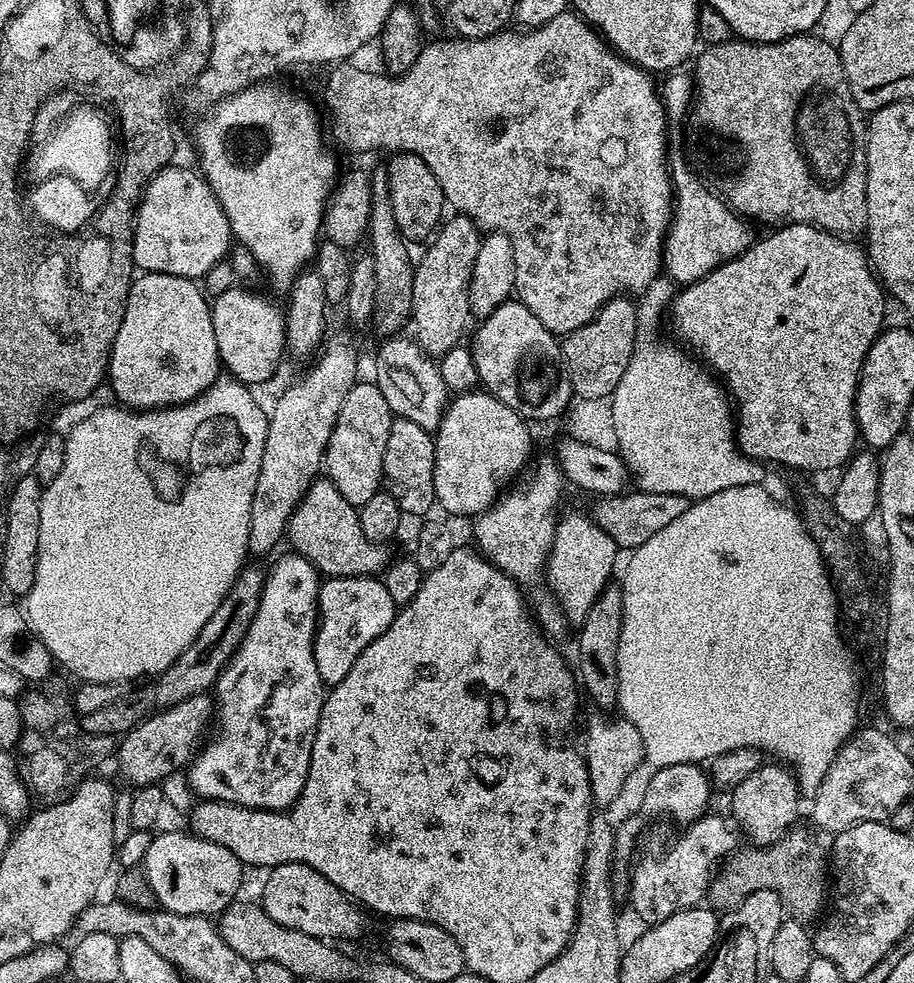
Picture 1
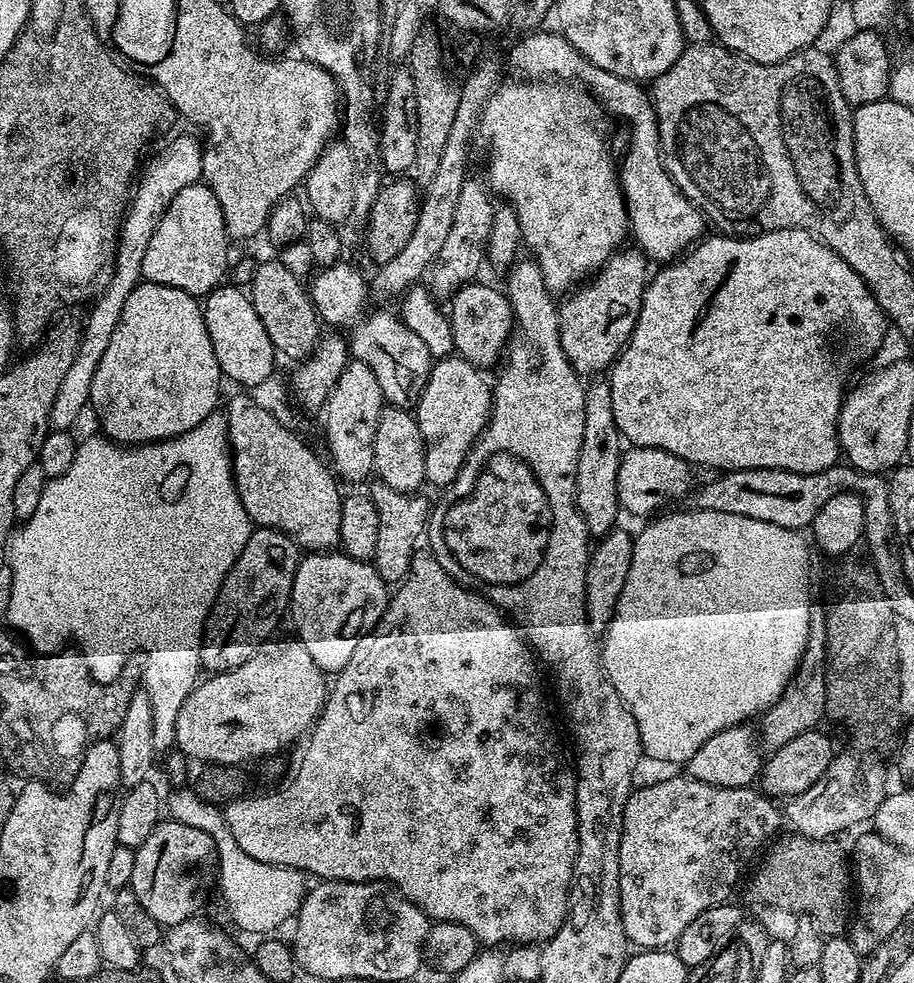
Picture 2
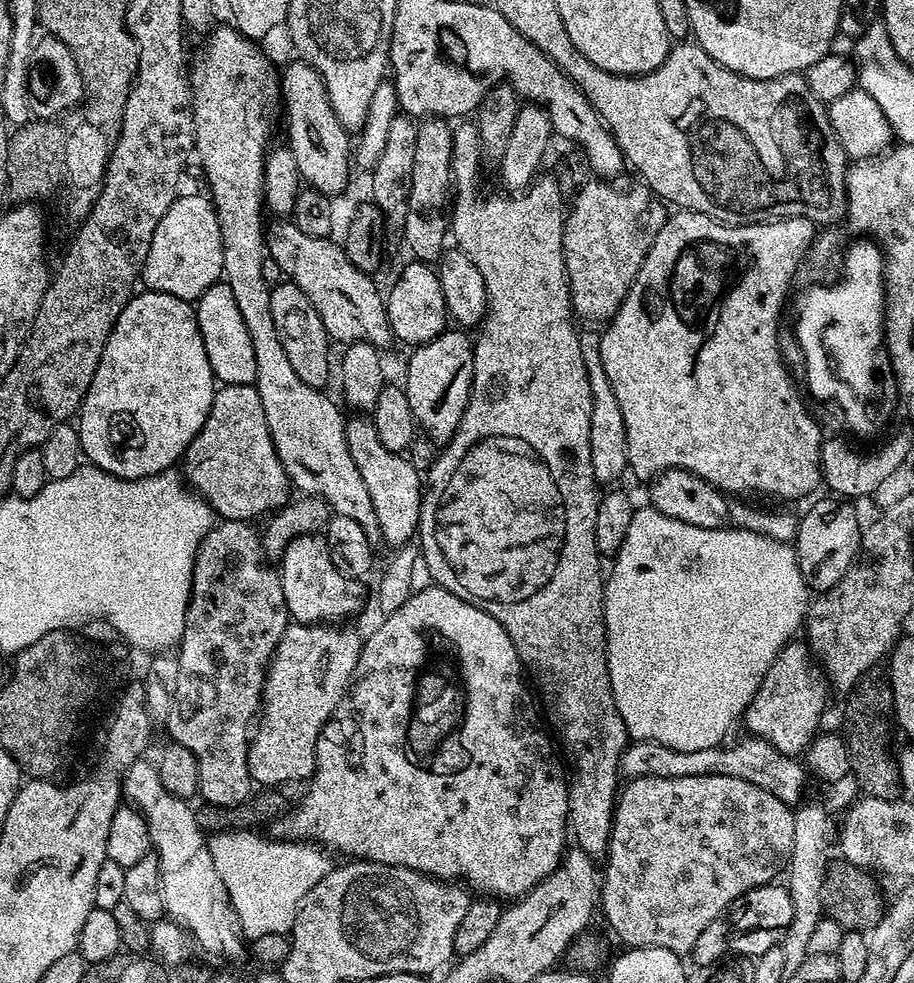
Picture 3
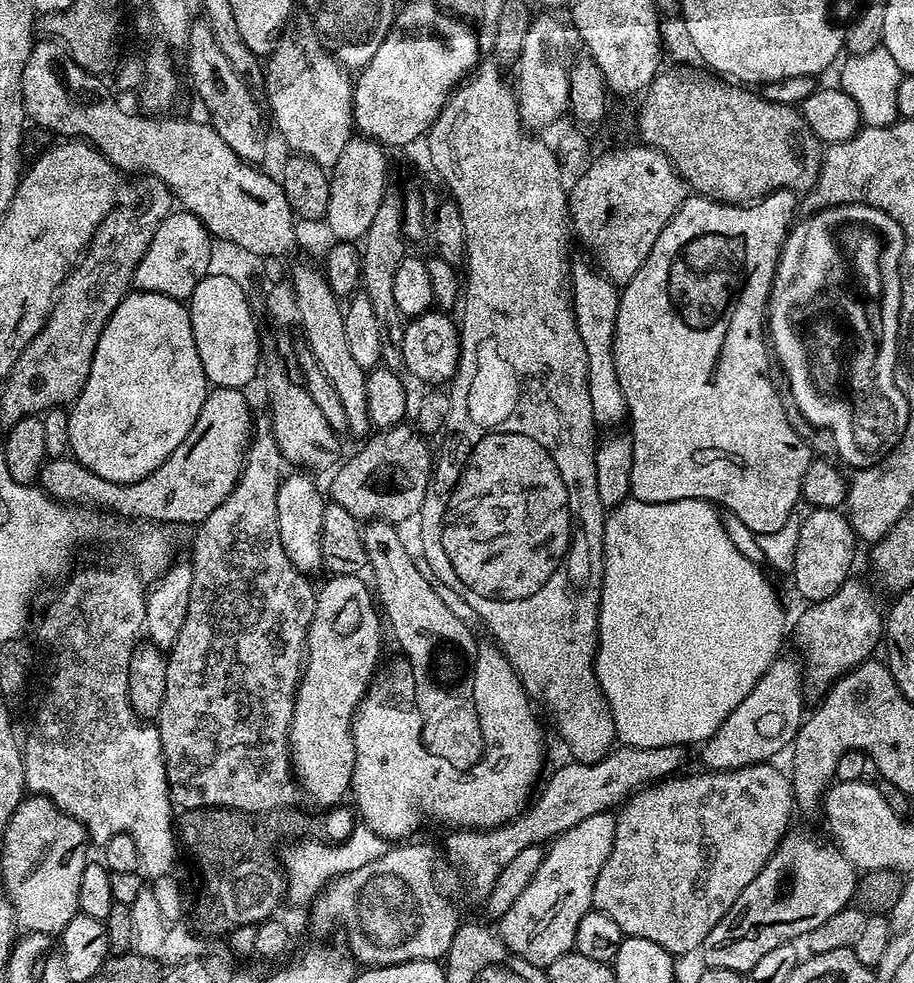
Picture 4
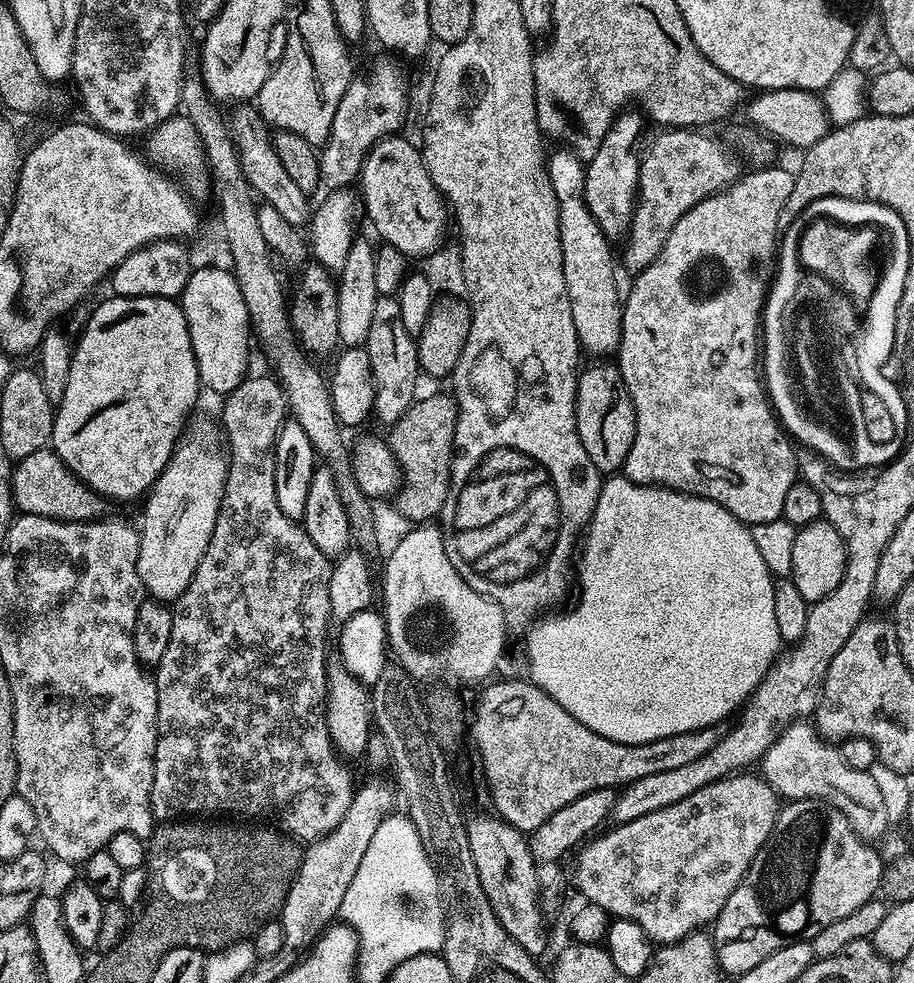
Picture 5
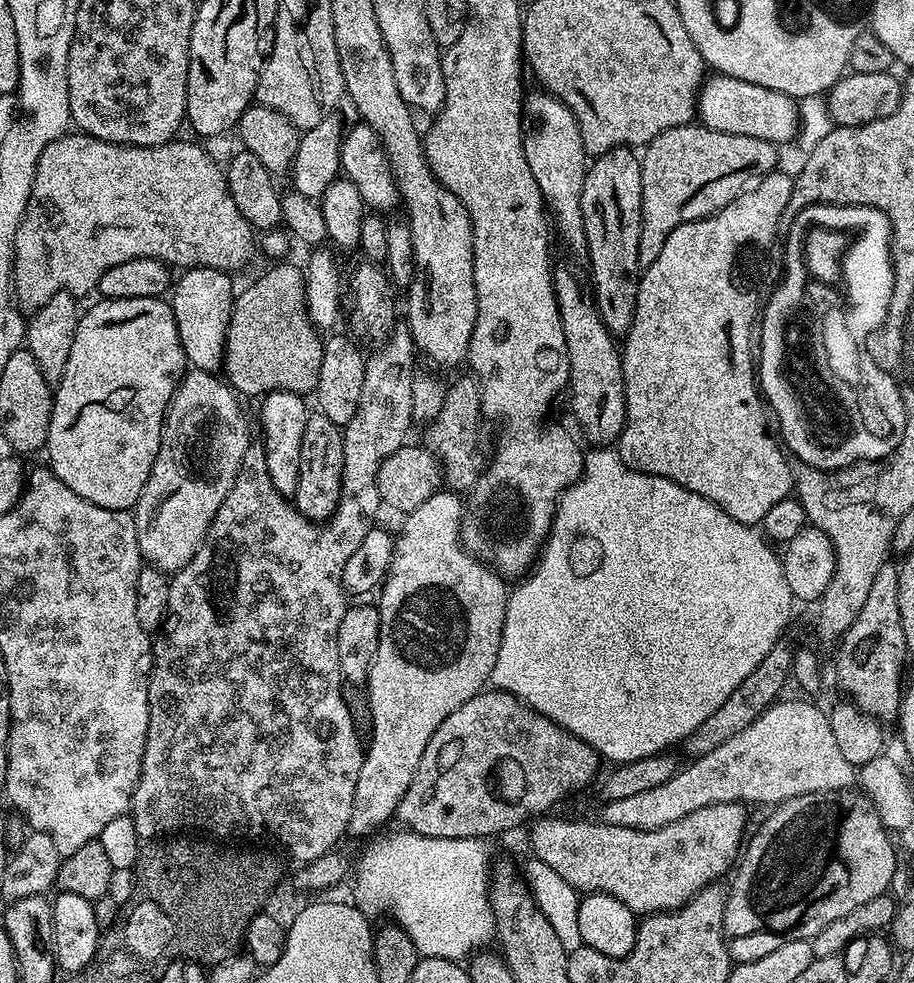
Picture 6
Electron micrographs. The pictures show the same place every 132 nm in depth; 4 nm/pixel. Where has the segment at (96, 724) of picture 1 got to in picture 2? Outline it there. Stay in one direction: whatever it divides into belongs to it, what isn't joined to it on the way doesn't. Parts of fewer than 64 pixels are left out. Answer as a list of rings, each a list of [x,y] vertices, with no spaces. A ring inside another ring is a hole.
[[[257,527],[252,537],[246,542],[242,554],[230,566],[226,578],[220,583],[220,592],[208,611],[208,618],[204,622],[204,634],[200,641],[200,667],[205,673],[229,672],[242,662],[250,662],[250,658],[256,656],[256,652],[267,640],[273,639],[276,627],[280,619],[285,619],[292,599],[292,587],[294,586],[294,574],[302,559],[302,549],[285,534],[276,528]]]

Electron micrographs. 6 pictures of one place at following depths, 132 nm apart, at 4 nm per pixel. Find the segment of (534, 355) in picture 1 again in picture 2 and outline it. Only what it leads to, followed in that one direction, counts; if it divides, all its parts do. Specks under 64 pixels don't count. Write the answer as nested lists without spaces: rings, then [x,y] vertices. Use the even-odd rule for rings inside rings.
[[[481,282],[466,284],[455,293],[448,305],[451,337],[457,355],[477,370],[489,370],[501,361],[514,332],[515,320],[507,295]]]

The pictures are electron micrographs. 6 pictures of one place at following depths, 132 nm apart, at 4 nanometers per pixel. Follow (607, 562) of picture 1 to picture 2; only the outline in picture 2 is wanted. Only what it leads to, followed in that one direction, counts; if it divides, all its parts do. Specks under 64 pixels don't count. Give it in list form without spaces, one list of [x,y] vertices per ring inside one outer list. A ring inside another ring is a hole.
[[[596,378],[587,385],[585,394],[584,394],[584,429],[582,430],[582,450],[578,450],[578,474],[576,475],[576,505],[578,510],[582,514],[582,518],[586,522],[588,527],[589,537],[599,538],[605,536],[608,532],[612,531],[613,528],[617,527],[618,520],[616,520],[616,515],[621,515],[622,509],[620,507],[619,500],[616,499],[618,494],[618,470],[620,469],[620,457],[622,455],[622,437],[619,430],[616,428],[616,423],[614,422],[614,410],[612,409],[612,399],[610,398],[610,390],[612,389],[611,383],[605,382],[603,384],[603,379]]]

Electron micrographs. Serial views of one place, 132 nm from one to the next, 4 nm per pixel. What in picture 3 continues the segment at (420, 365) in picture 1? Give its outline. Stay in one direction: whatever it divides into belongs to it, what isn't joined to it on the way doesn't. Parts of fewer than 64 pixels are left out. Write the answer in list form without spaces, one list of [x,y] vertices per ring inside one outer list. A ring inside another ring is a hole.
[[[295,222],[288,224],[276,224],[267,229],[266,232],[266,252],[272,260],[285,272],[287,279],[296,284],[310,298],[314,310],[318,310],[318,318],[322,318],[322,326],[326,326],[329,341],[336,342],[341,340],[341,345],[357,344],[359,340],[367,344],[373,344],[374,347],[384,350],[388,343],[393,343],[394,337],[392,328],[388,324],[388,309],[386,307],[385,297],[382,292],[376,289],[376,284],[369,273],[358,270],[354,262],[344,253],[343,247],[329,239],[327,236],[314,238],[310,234],[302,234],[298,230]]]

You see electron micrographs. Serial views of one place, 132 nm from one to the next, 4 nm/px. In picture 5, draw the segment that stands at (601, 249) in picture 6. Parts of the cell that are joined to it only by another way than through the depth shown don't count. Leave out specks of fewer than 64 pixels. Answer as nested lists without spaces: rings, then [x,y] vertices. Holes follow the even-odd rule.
[[[621,111],[612,121],[606,138],[602,138],[602,146],[598,146],[598,154],[587,161],[584,170],[584,201],[598,226],[602,226],[605,236],[609,238],[625,235],[632,220],[632,209],[638,203],[641,157],[638,152],[636,156],[636,143],[640,140],[640,131],[646,125],[646,120],[639,111],[628,111]]]

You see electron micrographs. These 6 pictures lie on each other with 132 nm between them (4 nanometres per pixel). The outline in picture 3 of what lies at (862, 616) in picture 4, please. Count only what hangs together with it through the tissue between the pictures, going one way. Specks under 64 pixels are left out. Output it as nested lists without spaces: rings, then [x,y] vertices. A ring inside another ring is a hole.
[[[803,639],[789,640],[776,655],[775,662],[770,666],[742,717],[742,724],[752,731],[749,733],[753,737],[770,741],[783,756],[799,757],[821,731],[820,719],[828,704],[830,680],[814,656],[812,661],[811,655],[813,653]]]

